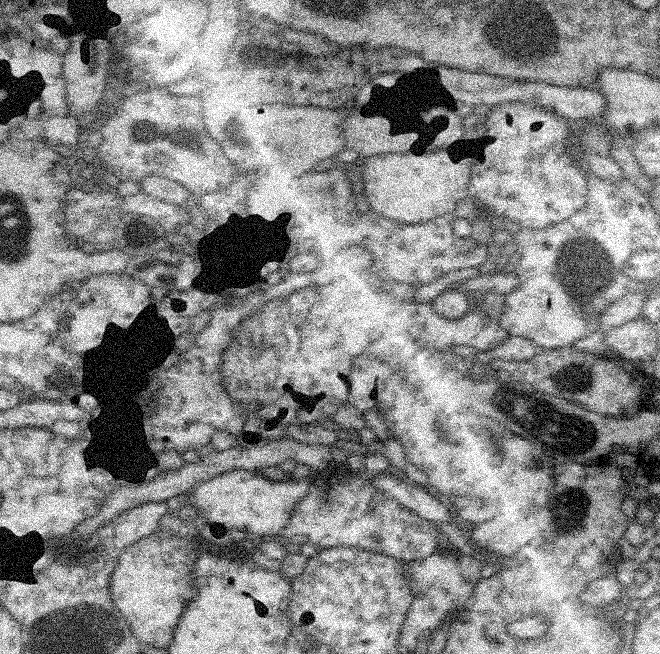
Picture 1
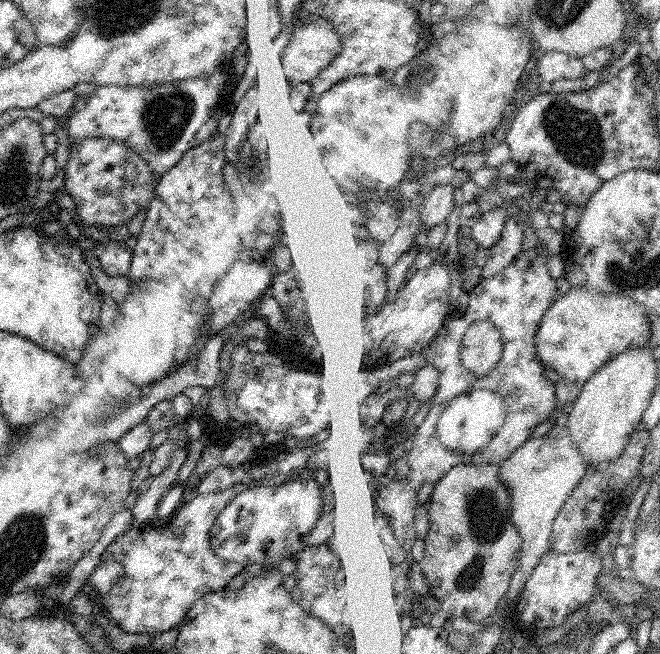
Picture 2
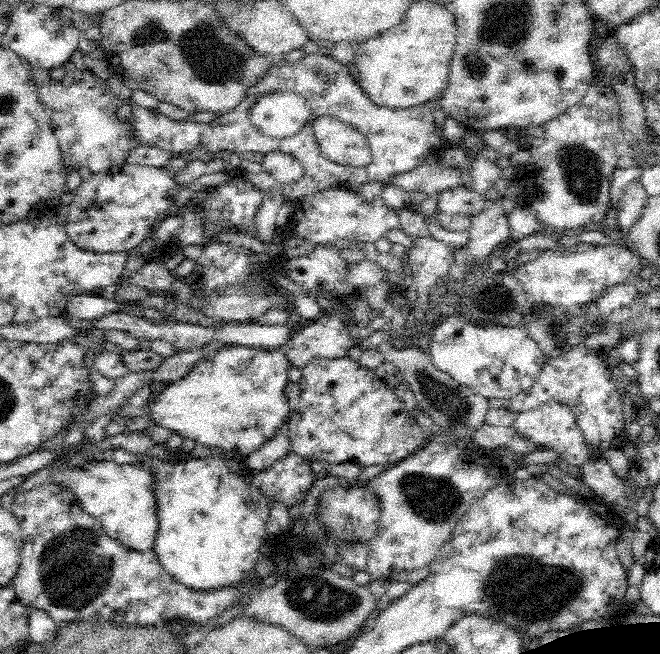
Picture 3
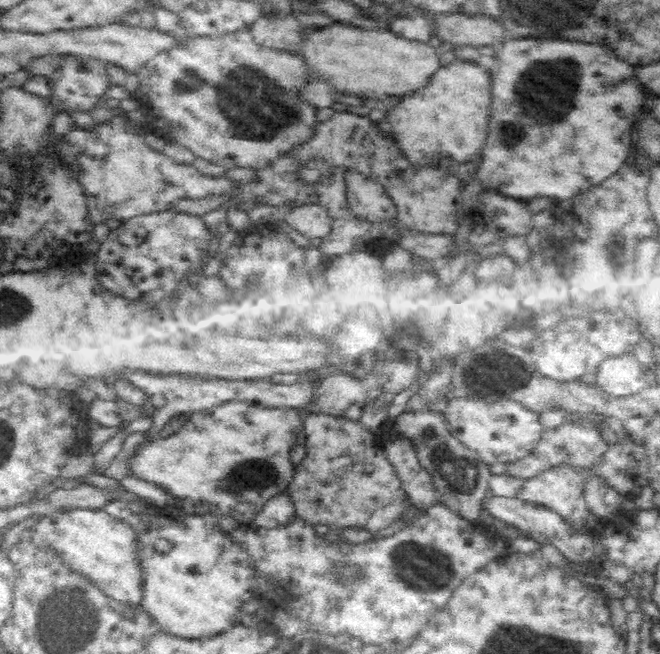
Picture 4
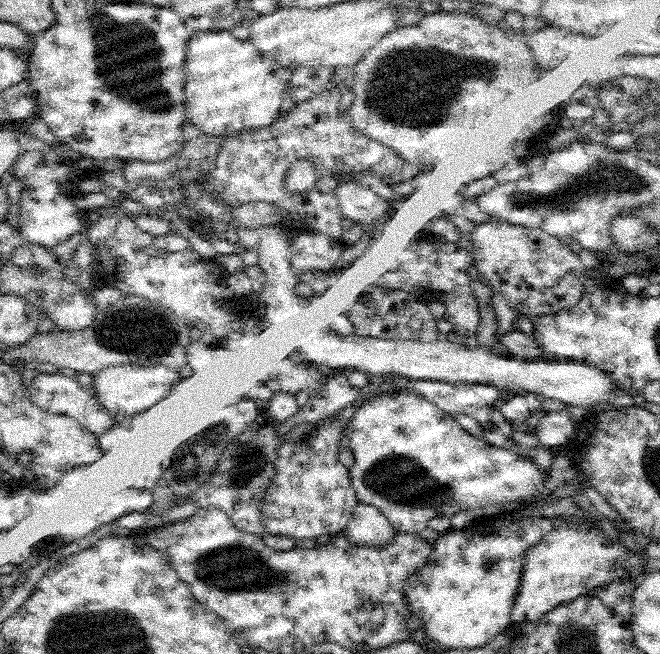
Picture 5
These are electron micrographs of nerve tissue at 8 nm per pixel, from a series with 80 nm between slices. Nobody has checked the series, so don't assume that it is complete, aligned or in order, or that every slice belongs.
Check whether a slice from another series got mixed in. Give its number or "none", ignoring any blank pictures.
none

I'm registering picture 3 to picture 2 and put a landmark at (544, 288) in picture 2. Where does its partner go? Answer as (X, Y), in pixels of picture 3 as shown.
(426, 122)

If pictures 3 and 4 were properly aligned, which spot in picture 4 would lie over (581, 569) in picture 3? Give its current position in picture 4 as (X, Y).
(574, 643)

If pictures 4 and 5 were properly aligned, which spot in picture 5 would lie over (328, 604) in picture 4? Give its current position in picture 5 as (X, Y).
(319, 612)

